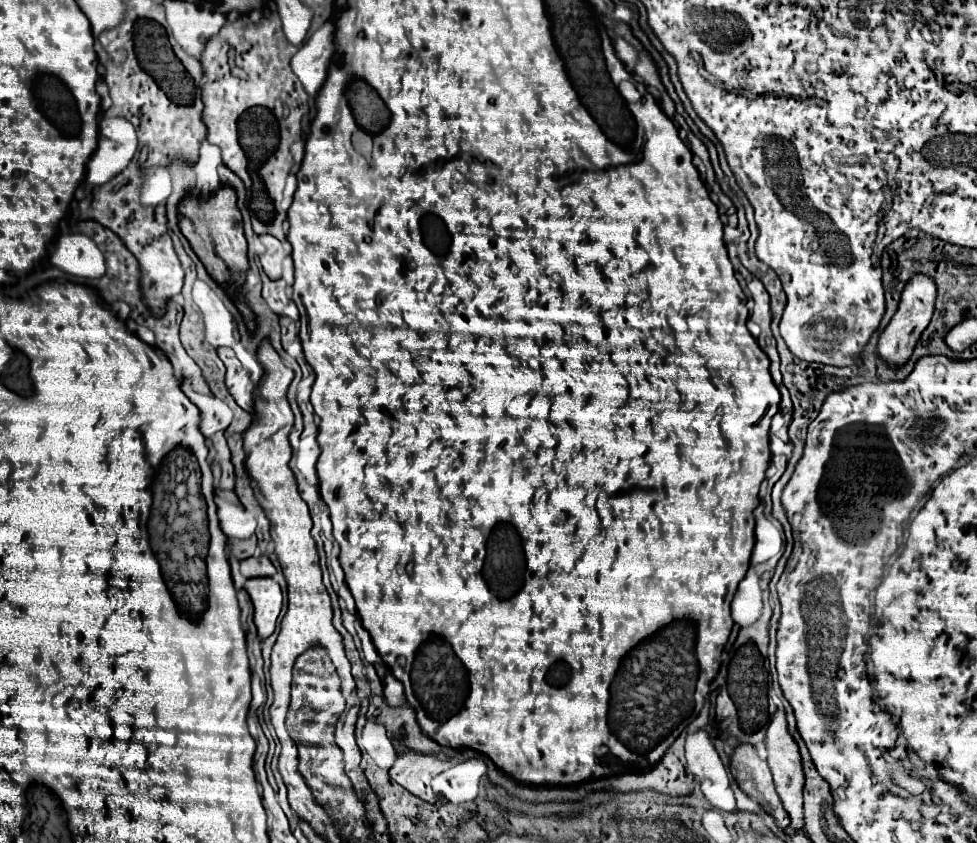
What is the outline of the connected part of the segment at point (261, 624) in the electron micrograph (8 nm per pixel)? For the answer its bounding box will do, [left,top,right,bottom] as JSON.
[244,579,282,639]

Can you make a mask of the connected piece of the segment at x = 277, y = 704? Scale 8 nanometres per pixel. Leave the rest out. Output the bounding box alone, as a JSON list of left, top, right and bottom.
[242,339,350,827]

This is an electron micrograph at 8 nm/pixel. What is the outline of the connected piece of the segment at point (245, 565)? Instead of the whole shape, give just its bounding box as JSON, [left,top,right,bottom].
[240,555,274,577]

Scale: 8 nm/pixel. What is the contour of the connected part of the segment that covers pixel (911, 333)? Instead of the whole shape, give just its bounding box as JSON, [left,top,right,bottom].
[878,275,938,367]

